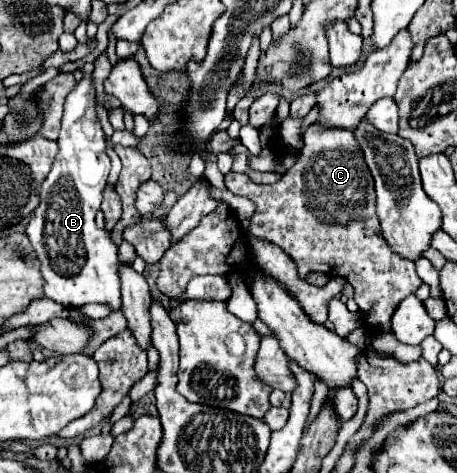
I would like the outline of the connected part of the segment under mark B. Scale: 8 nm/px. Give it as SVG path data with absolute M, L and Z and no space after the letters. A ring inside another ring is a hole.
M85 74L75 84L69 98L65 98L61 134L57 140L59 154L39 190L39 206L35 208L25 232L37 250L37 256L41 256L47 298L67 308L105 304L111 312L119 312L121 292L117 246L113 246L111 236L95 224L95 214L103 202L103 190L111 170L95 106L93 76Z

